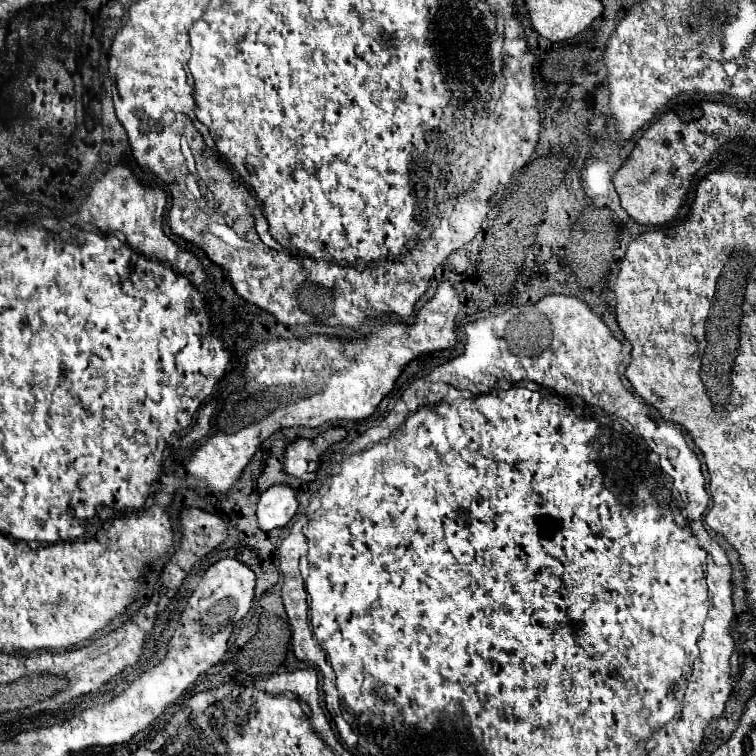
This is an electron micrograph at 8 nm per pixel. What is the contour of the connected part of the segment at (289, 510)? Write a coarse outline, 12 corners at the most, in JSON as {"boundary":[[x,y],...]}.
{"boundary":[[273,484],[257,504],[263,532],[283,528],[297,512],[295,490]]}

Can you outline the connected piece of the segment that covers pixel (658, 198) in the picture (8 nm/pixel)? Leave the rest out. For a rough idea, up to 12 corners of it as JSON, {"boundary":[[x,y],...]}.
{"boundary":[[703,102],[643,132],[613,176],[635,222],[677,216],[693,176],[747,116]]}

